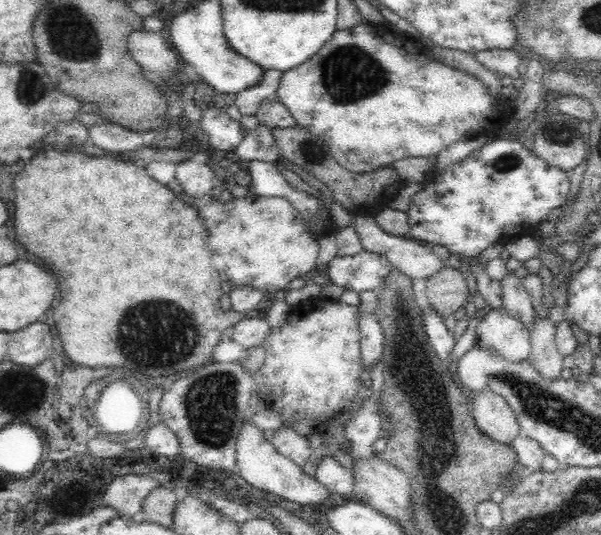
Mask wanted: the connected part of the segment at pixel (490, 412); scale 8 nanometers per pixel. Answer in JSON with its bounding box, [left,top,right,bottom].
[469,391,520,444]

